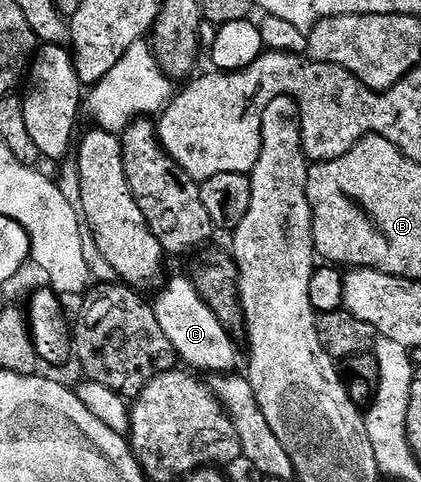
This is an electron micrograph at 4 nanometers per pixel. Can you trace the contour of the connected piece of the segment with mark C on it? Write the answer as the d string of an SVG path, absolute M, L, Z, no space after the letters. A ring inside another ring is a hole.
M175 276L167 284L163 297L154 301L155 317L161 322L161 330L165 330L165 338L173 346L176 357L183 360L188 369L204 374L231 374L239 364L239 352L235 349L232 333L225 330L225 326L209 306L201 298L194 283L183 276Z

